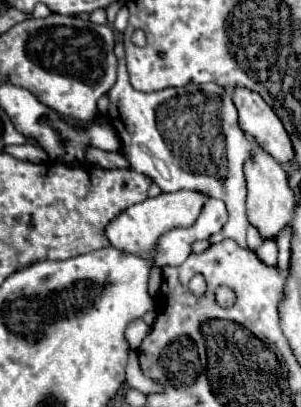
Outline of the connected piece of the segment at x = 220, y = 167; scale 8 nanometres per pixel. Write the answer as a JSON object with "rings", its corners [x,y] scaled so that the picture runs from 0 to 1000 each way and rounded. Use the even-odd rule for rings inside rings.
{"rings":[[[382,111],[389,135],[389,199],[355,224],[362,273],[355,292],[409,351],[409,381],[435,410],[495,430],[508,450],[548,474],[575,469],[661,469],[688,484],[728,484],[761,518],[761,548],[694,582],[694,597],[774,587],[794,607],[821,612],[821,462],[807,435],[807,400],[841,381],[841,346],[787,307],[787,268],[767,233],[714,204],[561,214],[542,224],[475,229],[435,214],[415,170],[409,111]]]}

